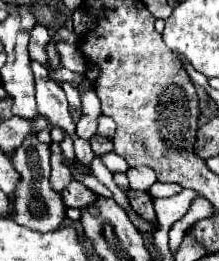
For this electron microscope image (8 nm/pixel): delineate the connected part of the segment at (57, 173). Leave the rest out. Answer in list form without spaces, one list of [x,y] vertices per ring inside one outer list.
[[[52,141],[52,143],[50,143],[50,151],[52,151],[52,157],[50,157],[50,163],[52,163],[50,183],[52,183],[52,187],[60,193],[60,191],[72,181],[72,173],[70,173],[70,169],[66,169],[66,161],[64,161],[60,143],[54,143],[54,141]]]

